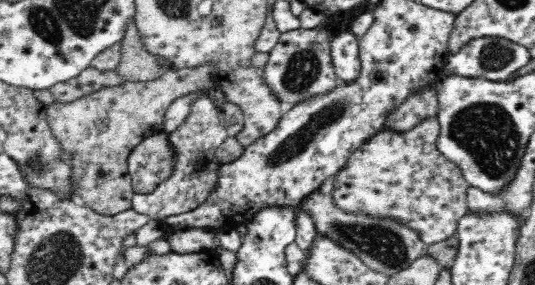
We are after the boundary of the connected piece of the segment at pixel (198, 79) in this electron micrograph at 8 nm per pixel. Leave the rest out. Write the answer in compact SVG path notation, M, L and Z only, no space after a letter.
M205 64L199 69L172 69L169 67L159 79L147 82L124 82L120 85L99 89L99 91L70 103L55 102L46 106L45 110L52 135L59 140L65 152L73 154L70 163L73 168L72 180L76 187L74 193L77 200L106 216L117 215L131 209L131 201L135 193L128 174L128 158L133 147L145 138L161 131L167 108L177 99L185 95L189 95L191 98L215 87L212 78L215 67L217 64Z

